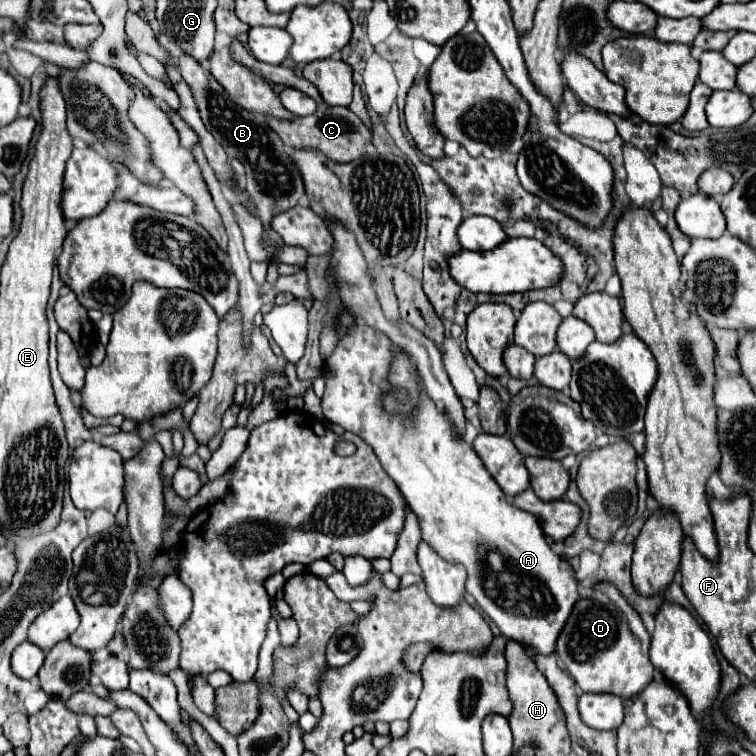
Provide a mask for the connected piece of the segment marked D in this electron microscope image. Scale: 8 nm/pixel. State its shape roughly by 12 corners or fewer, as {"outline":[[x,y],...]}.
{"outline":[[596,583],[556,653],[586,693],[638,695],[650,635]]}

